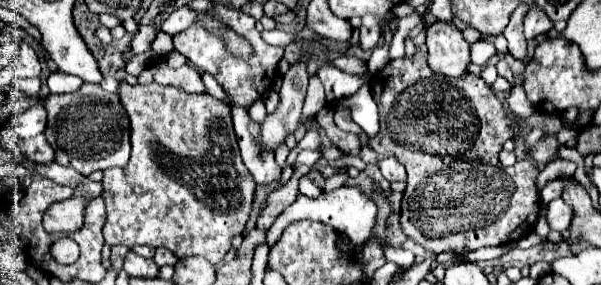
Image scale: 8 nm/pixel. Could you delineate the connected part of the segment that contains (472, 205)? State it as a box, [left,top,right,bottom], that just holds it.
[368,51,540,253]

